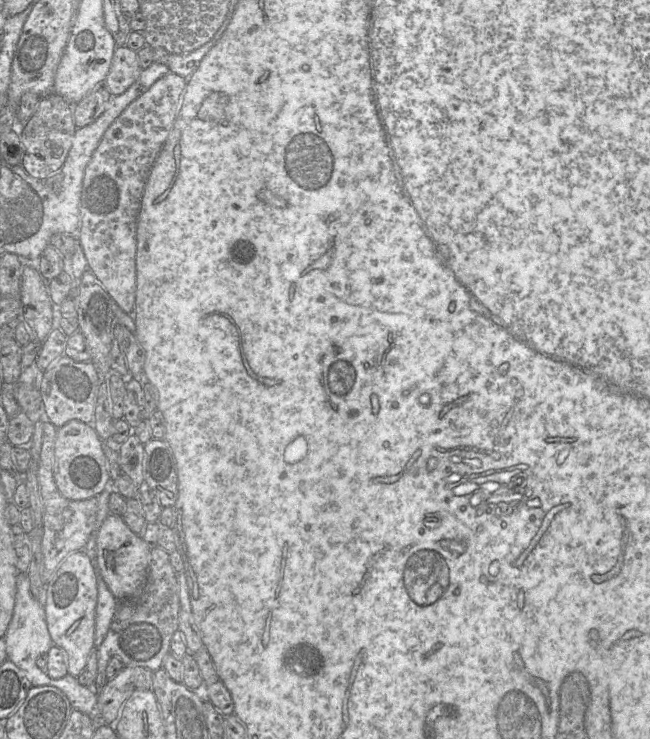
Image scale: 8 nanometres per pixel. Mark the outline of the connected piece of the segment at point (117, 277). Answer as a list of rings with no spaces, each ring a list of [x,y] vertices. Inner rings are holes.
[[[169,72],[165,76],[157,80],[145,93],[139,98],[129,104],[126,109],[116,118],[116,120],[105,131],[100,143],[95,149],[88,165],[86,166],[84,178],[82,182],[82,191],[80,199],[80,245],[83,250],[84,256],[88,263],[88,269],[95,275],[102,286],[106,289],[115,303],[127,314],[134,315],[136,319],[137,310],[137,290],[138,290],[138,277],[137,277],[137,227],[138,227],[138,214],[141,208],[142,197],[145,191],[145,184],[147,183],[150,172],[152,171],[153,163],[155,161],[158,151],[165,143],[167,137],[172,131],[174,122],[176,120],[182,97],[187,87],[187,80],[182,76]]]

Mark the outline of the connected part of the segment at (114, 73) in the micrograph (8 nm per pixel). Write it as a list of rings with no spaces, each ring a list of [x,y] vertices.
[[[117,46],[108,74],[101,85],[111,96],[120,95],[136,82],[142,70],[138,62],[137,51],[127,46]]]

